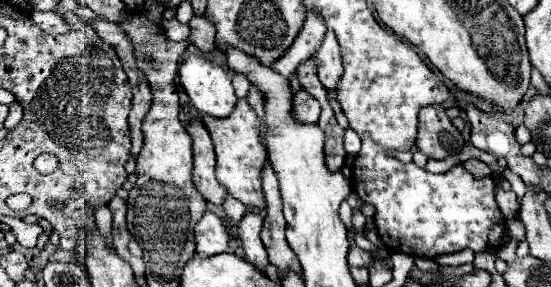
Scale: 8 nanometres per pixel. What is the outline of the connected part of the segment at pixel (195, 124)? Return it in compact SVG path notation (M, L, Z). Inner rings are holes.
M192 118L186 126L186 132L192 138L192 152L194 152L194 170L192 180L196 184L196 190L210 202L210 204L222 204L226 196L226 188L218 184L214 176L216 166L216 154L212 148L210 134L200 118Z

